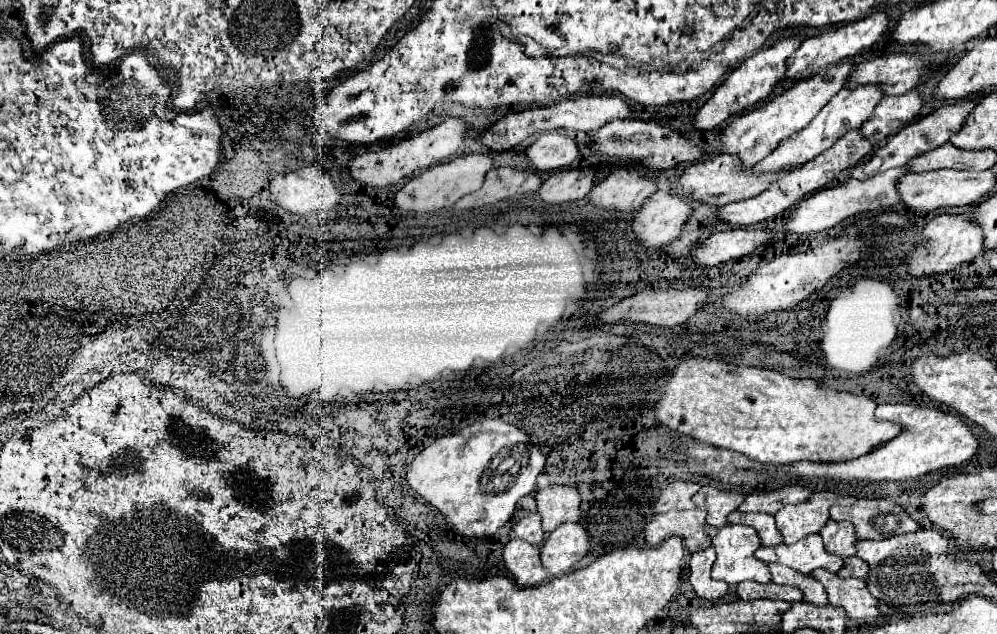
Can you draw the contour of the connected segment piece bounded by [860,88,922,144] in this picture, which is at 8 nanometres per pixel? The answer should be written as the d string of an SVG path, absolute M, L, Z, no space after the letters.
M916 88L900 96L884 96L860 130L866 138L870 138L872 144L880 144L896 134L896 130L908 126L920 114L920 108L922 96Z

